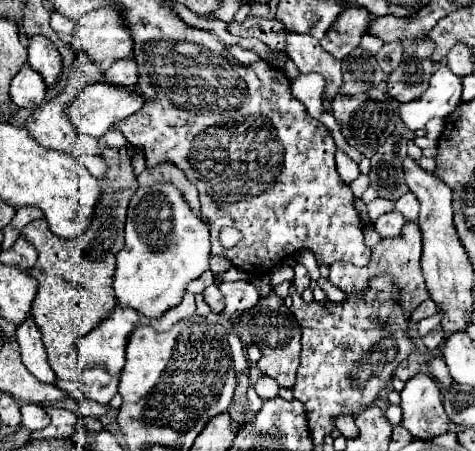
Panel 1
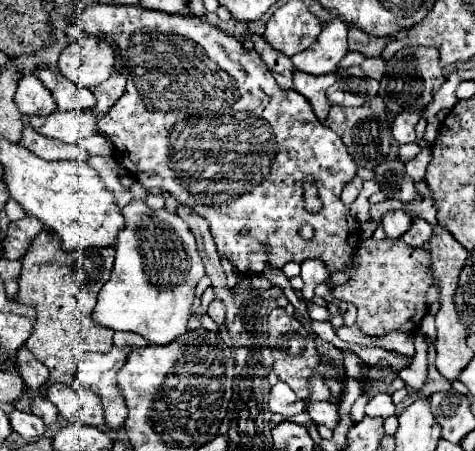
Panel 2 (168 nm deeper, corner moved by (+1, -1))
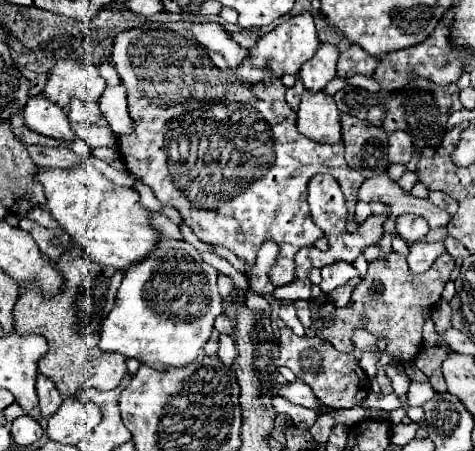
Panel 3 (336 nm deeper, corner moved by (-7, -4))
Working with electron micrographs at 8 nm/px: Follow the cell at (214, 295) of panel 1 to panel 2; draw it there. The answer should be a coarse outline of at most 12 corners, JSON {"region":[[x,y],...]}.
{"region":[[214,299],[208,315],[216,325],[224,325],[224,305]]}

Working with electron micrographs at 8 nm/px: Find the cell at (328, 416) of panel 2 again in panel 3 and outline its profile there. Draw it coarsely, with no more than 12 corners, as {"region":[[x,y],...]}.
{"region":[[300,380],[284,384],[280,396],[312,410],[320,400]]}

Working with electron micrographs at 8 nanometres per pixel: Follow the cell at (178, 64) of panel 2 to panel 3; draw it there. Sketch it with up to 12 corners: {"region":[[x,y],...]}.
{"region":[[216,22],[120,32],[134,178],[202,242],[296,278],[324,236],[308,180],[348,206],[342,142],[298,132],[282,80]]}

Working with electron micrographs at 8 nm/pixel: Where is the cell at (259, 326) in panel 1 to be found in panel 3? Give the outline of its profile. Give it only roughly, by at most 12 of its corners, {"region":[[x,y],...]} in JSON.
{"region":[[280,330],[278,366],[332,408],[370,392],[352,354]]}

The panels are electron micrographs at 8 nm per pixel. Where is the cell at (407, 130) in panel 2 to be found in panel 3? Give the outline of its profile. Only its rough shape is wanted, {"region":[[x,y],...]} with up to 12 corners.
{"region":[[396,130],[388,138],[390,162],[408,164],[412,136]]}

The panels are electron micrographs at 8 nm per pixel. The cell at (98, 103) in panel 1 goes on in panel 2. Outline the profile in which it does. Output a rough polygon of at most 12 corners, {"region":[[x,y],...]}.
{"region":[[92,111],[24,117],[40,135],[80,143],[96,135]]}

